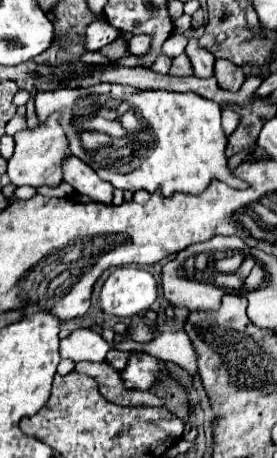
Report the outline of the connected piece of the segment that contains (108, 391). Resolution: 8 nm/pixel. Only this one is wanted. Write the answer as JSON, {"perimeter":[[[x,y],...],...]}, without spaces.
{"perimeter":[[[82,361],[76,365],[76,371],[96,379],[102,397],[108,399],[110,403],[124,405],[124,407],[166,407],[166,401],[154,393],[126,391],[120,381],[118,371],[106,361],[100,361],[100,363]]]}

